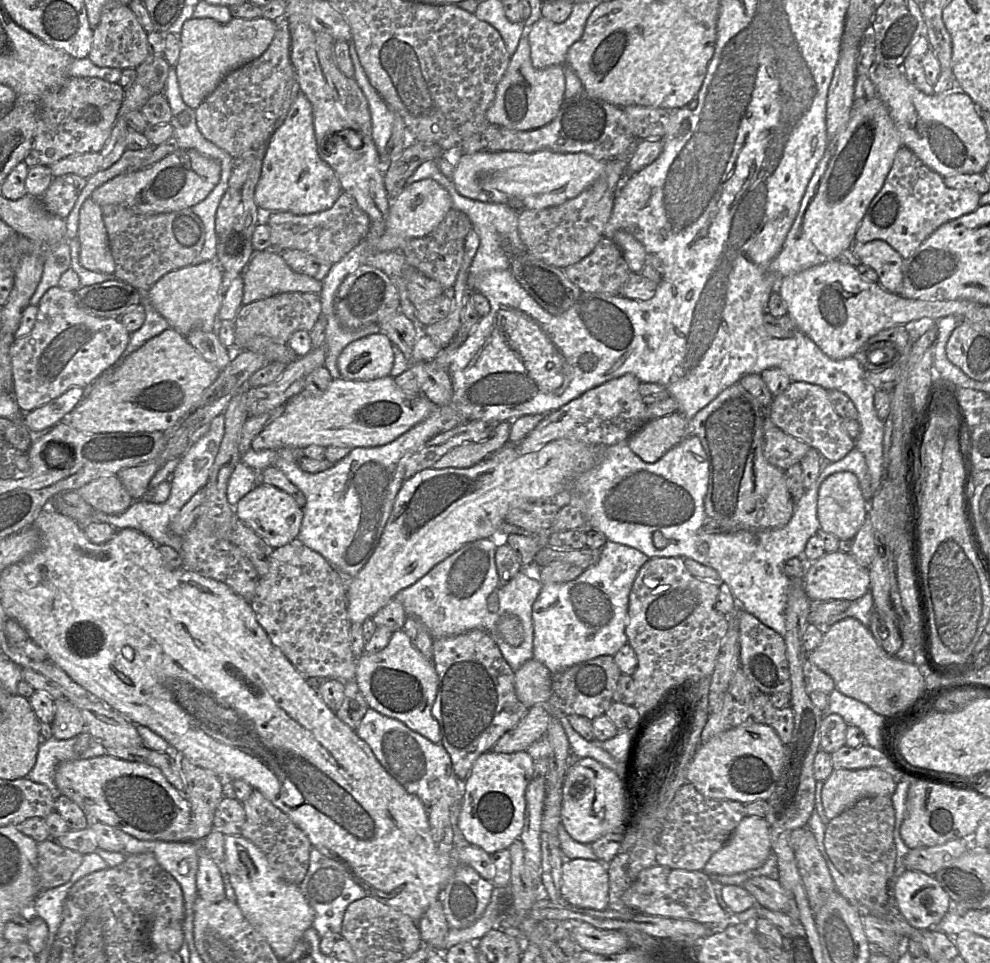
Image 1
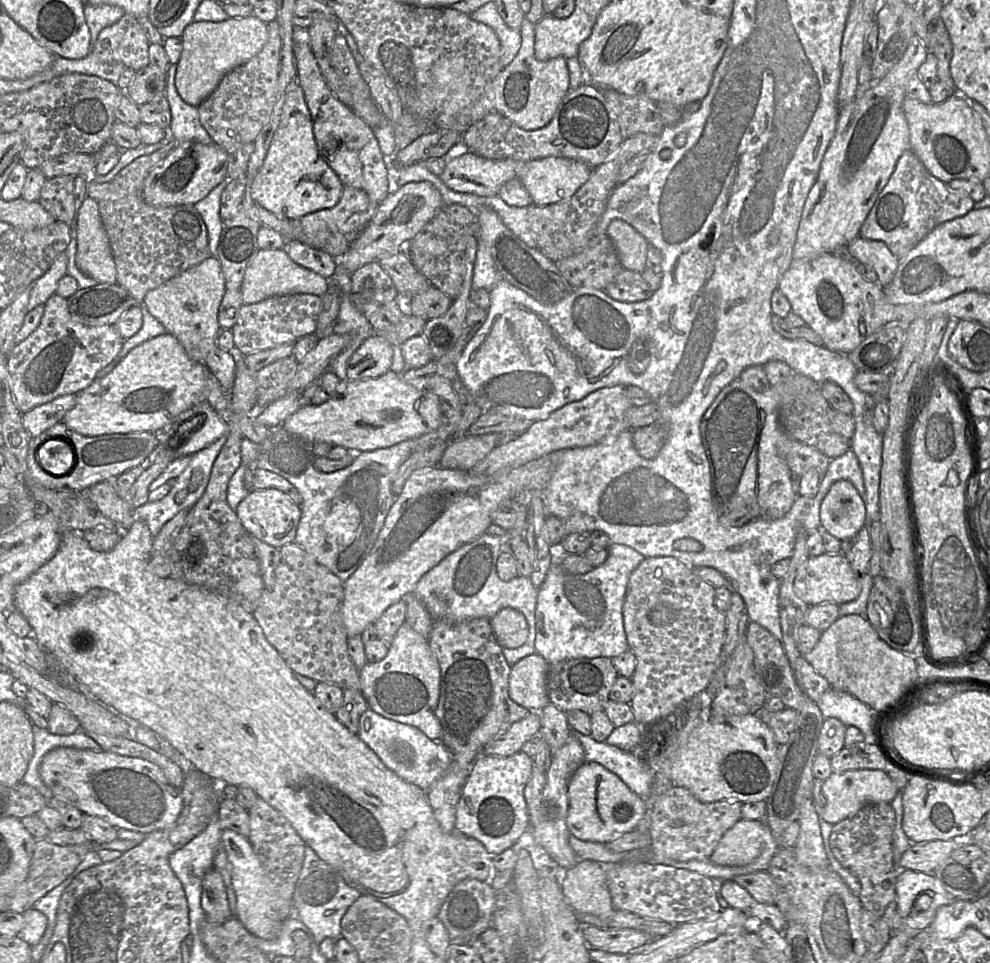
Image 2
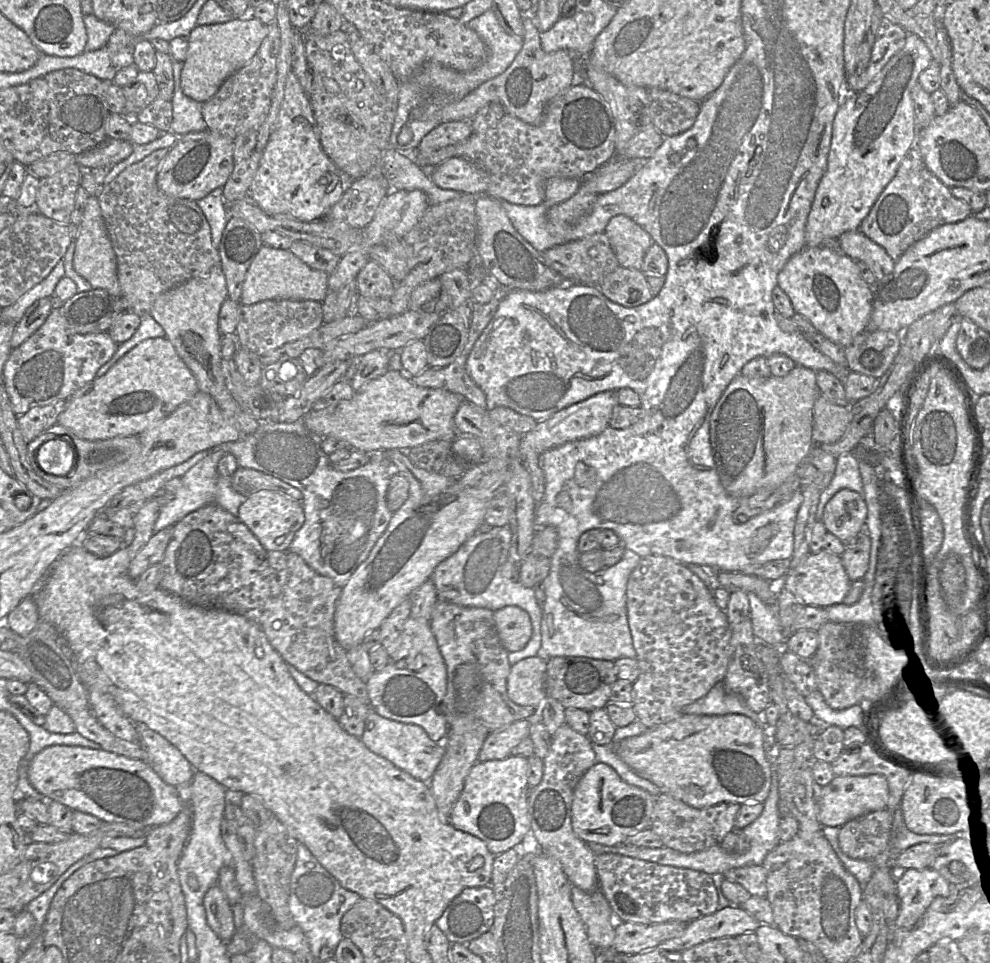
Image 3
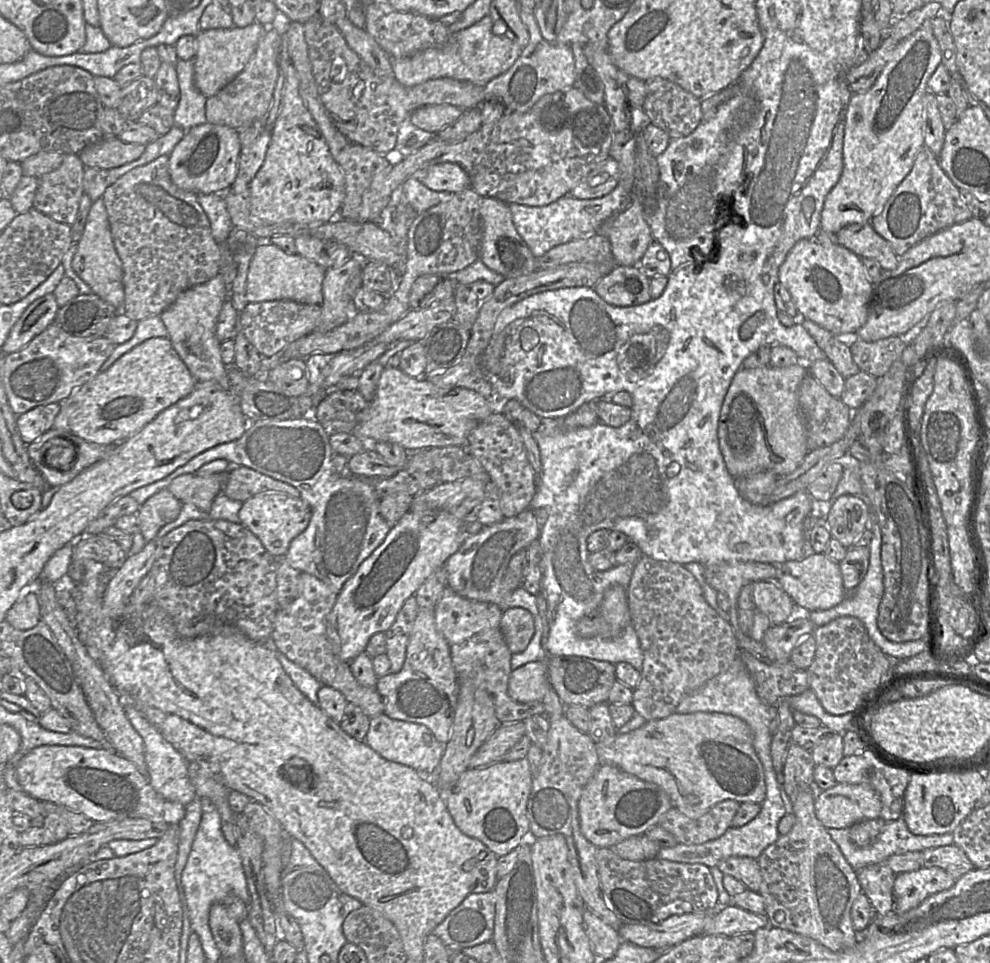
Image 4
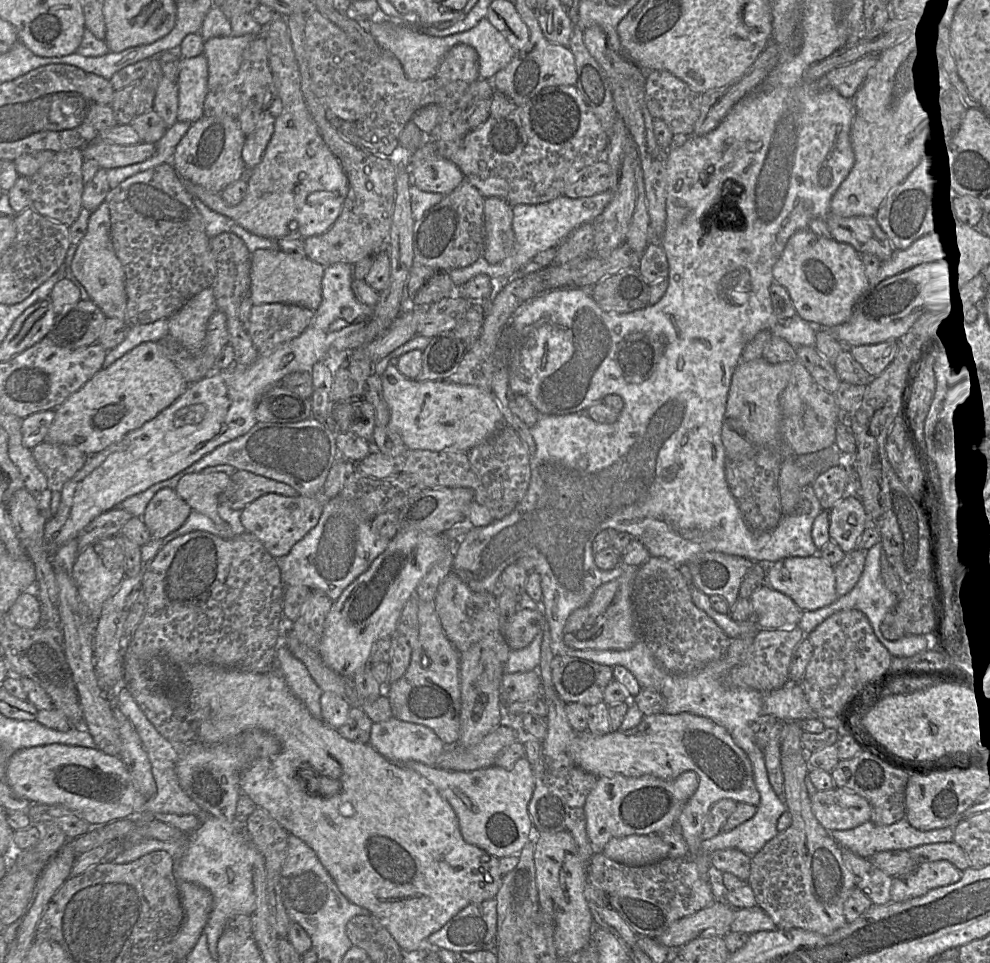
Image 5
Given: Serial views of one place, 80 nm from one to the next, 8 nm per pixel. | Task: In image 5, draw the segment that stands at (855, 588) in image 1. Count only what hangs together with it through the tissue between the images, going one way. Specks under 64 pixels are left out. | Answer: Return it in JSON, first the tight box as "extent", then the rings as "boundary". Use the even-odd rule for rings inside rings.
{"extent":[766,554,838,611],"boundary":[[[819,554],[808,557],[789,557],[767,565],[766,584],[789,596],[801,611],[814,611],[838,599],[834,567]]]}

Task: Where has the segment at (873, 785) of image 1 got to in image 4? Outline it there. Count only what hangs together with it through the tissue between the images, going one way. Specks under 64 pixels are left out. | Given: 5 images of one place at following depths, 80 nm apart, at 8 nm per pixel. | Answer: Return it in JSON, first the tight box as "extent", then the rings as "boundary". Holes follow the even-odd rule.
{"extent":[814,783,880,829],"boundary":[[[836,783],[814,801],[817,819],[829,829],[850,828],[863,820],[880,817],[879,794],[868,785]]]}

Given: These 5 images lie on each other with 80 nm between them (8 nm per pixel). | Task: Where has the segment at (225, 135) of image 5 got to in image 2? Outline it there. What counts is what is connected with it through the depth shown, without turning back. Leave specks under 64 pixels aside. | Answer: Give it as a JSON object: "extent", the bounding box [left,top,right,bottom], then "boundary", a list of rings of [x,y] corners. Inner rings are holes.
{"extent":[144,140,229,207],"boundary":[[[194,140],[178,143],[146,177],[144,199],[154,207],[194,205],[227,179],[228,159],[229,154],[216,143],[205,145]]]}

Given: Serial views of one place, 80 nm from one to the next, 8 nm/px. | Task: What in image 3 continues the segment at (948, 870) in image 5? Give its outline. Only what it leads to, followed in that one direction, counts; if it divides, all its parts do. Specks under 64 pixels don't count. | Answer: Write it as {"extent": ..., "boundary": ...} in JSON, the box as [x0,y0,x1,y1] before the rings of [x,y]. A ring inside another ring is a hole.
{"extent":[892,868,952,929],"boundary":[[[931,868],[922,870],[892,869],[892,875],[894,875],[896,880],[897,898],[899,901],[899,913],[897,919],[892,924],[894,929],[912,929],[936,897],[948,897],[952,893],[951,885]]]}

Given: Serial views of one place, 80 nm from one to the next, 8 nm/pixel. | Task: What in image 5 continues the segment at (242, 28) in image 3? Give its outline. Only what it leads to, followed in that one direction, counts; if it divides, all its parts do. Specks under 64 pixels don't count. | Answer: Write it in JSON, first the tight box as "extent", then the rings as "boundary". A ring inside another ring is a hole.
{"extent":[203,37,256,90],"boundary":[[[214,37],[204,42],[203,54],[208,61],[208,89],[215,90],[232,80],[237,74],[245,48],[256,37]]]}

